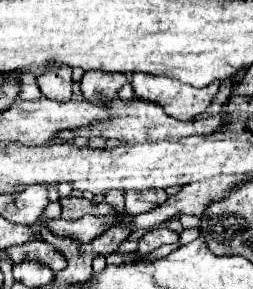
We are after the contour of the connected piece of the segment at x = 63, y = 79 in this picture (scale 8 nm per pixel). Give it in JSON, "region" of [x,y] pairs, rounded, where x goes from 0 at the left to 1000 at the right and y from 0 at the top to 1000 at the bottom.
{"region":[[[206,225],[182,253],[142,266],[142,287],[174,336],[261,356],[285,336],[285,232]]]}

